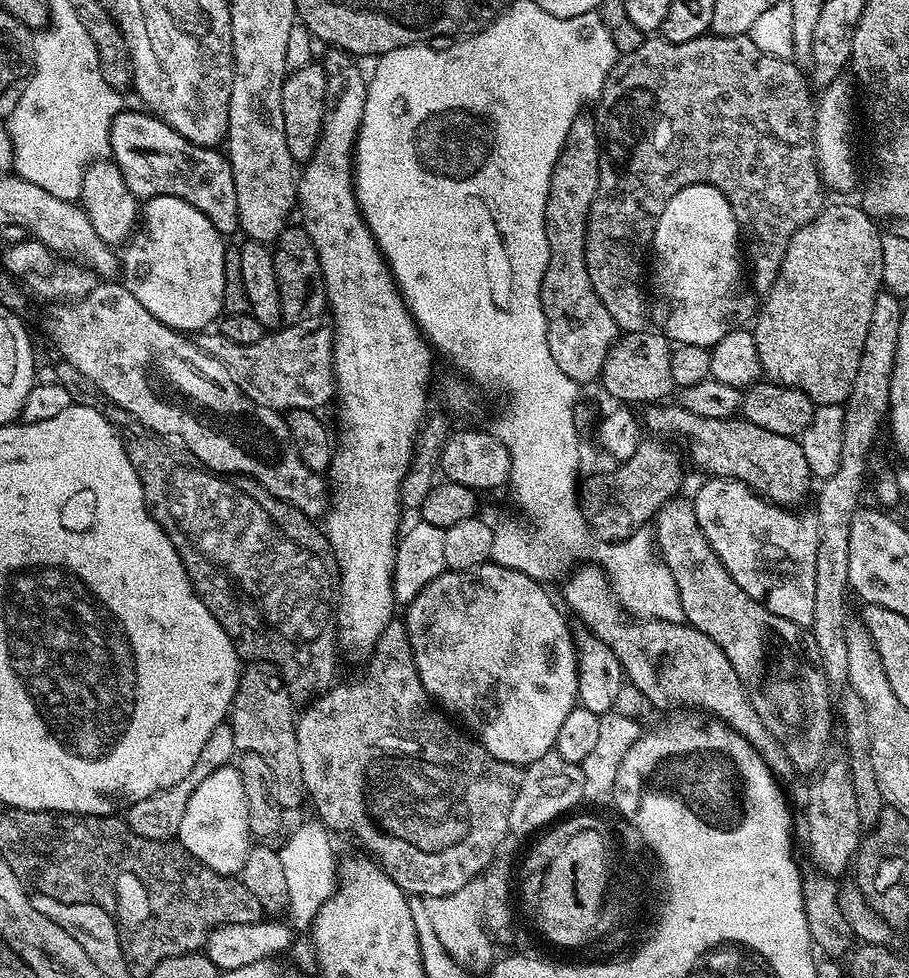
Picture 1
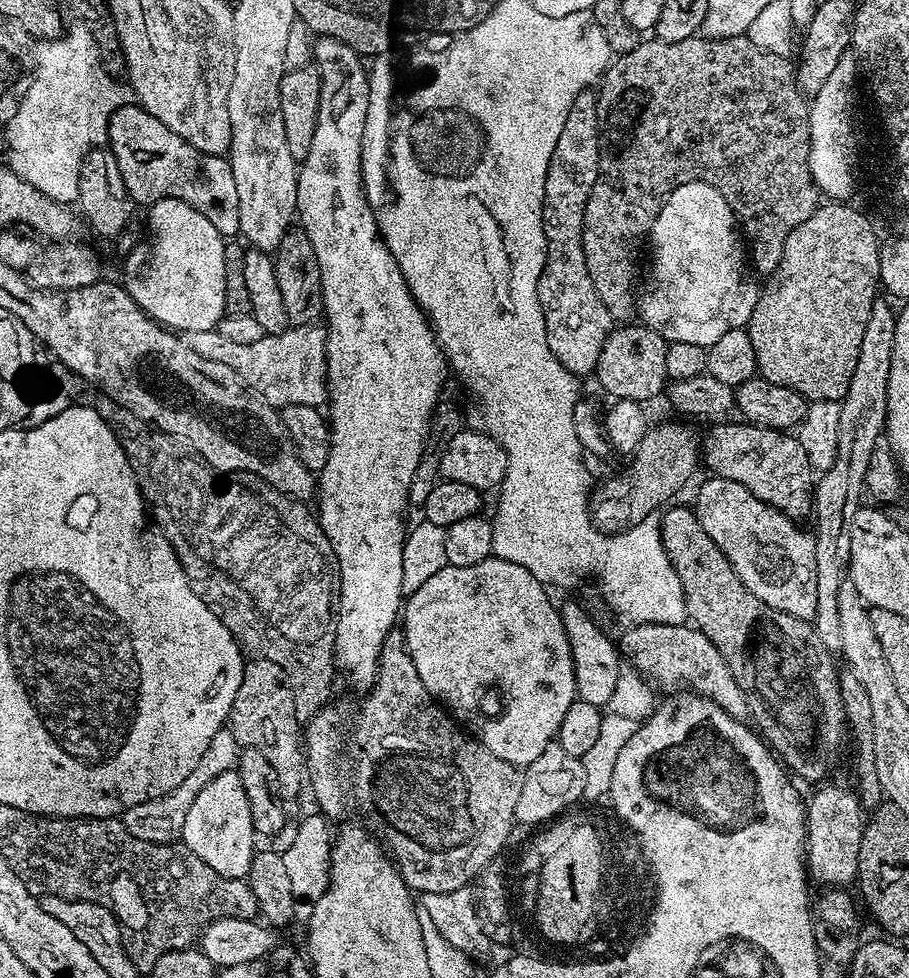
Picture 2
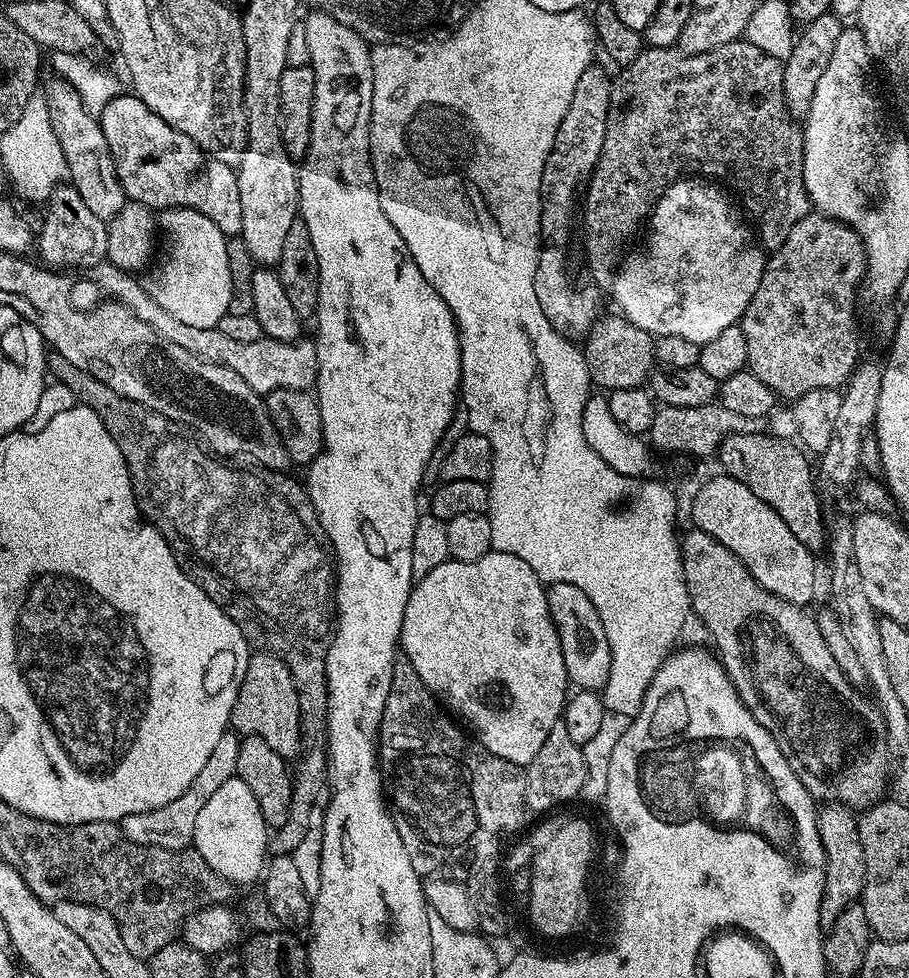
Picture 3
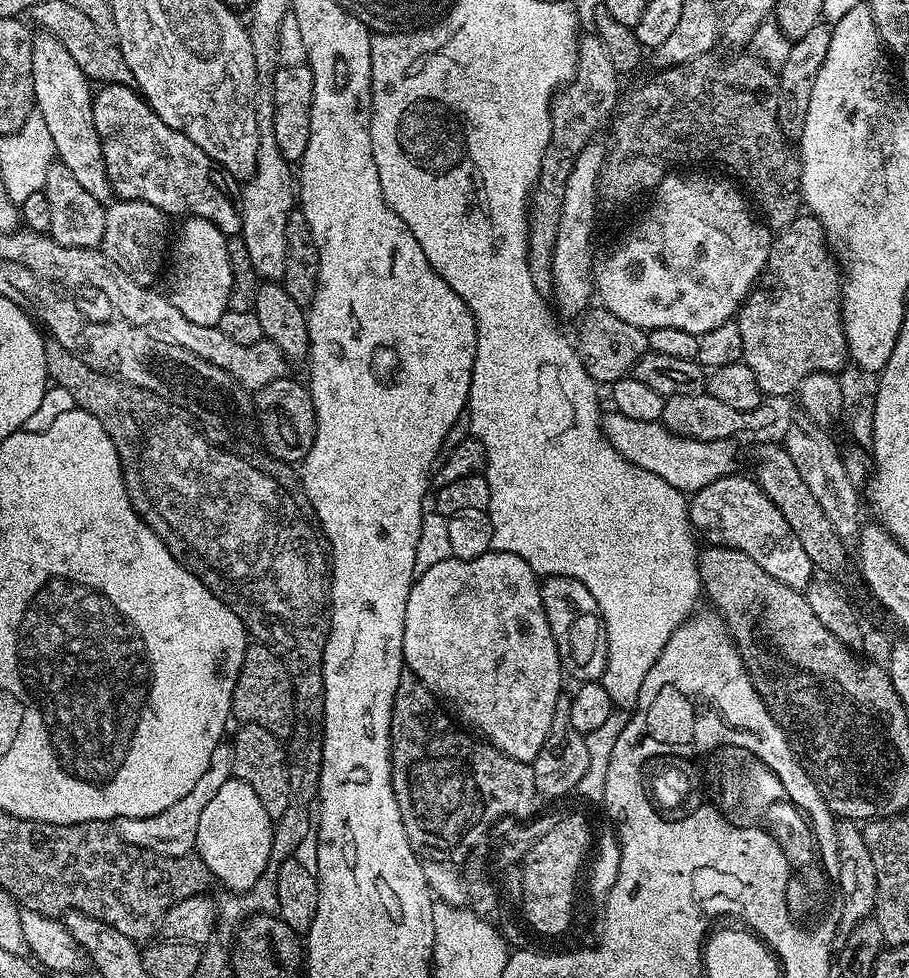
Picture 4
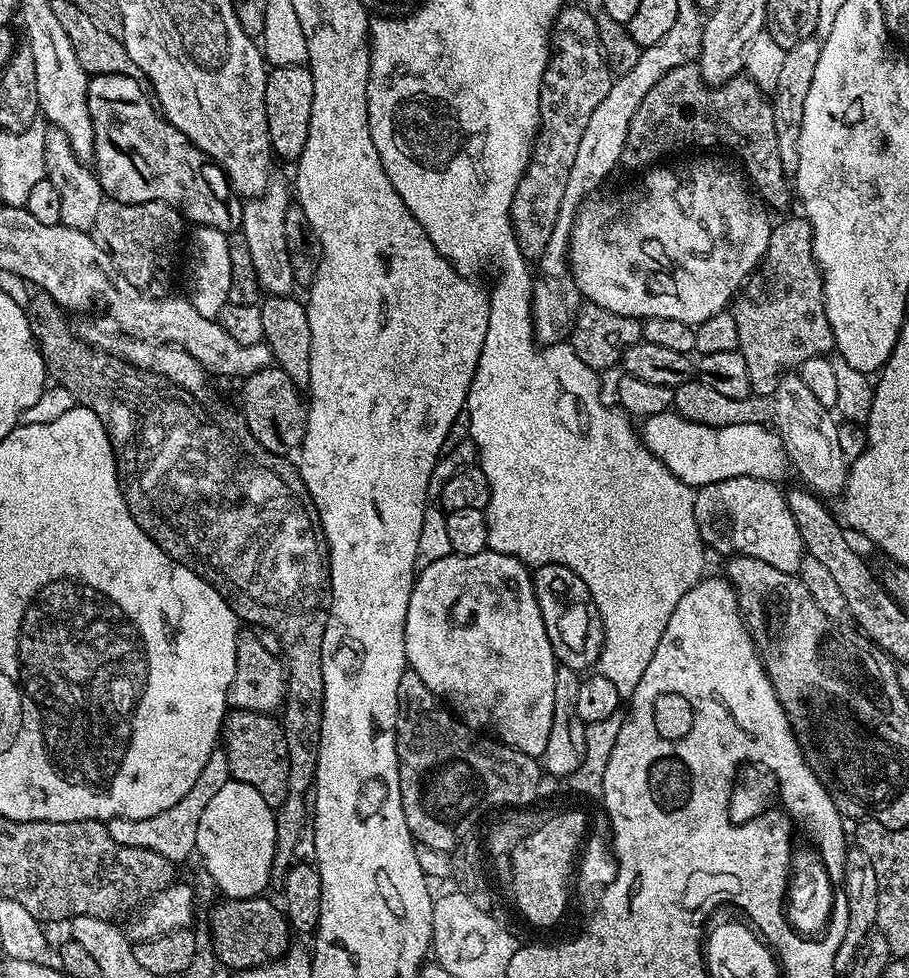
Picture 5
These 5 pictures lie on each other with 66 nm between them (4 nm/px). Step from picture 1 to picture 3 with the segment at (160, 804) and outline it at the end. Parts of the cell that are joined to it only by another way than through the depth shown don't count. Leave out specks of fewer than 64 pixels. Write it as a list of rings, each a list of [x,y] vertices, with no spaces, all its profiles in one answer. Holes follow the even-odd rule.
[[[229,730],[218,738],[214,745],[214,751],[210,753],[210,759],[206,766],[202,766],[202,774],[190,782],[190,790],[186,794],[178,794],[174,802],[166,802],[166,806],[158,806],[158,810],[146,810],[142,814],[126,814],[126,818],[118,821],[122,834],[130,838],[130,842],[138,842],[138,846],[158,846],[162,850],[177,852],[183,848],[193,847],[194,822],[198,822],[198,813],[202,806],[206,806],[206,798],[222,786],[222,782],[230,782],[230,778],[236,775],[238,766],[238,750],[241,737],[235,731]]]

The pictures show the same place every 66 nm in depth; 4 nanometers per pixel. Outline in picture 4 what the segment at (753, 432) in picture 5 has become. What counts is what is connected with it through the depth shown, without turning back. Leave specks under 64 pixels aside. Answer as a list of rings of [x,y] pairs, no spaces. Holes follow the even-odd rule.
[[[615,410],[603,413],[602,431],[624,460],[629,460],[634,466],[650,474],[658,474],[662,482],[670,482],[670,486],[685,494],[702,490],[702,486],[710,486],[710,482],[723,476],[731,476],[737,471],[735,439],[695,440],[672,433],[660,422],[634,422]]]

